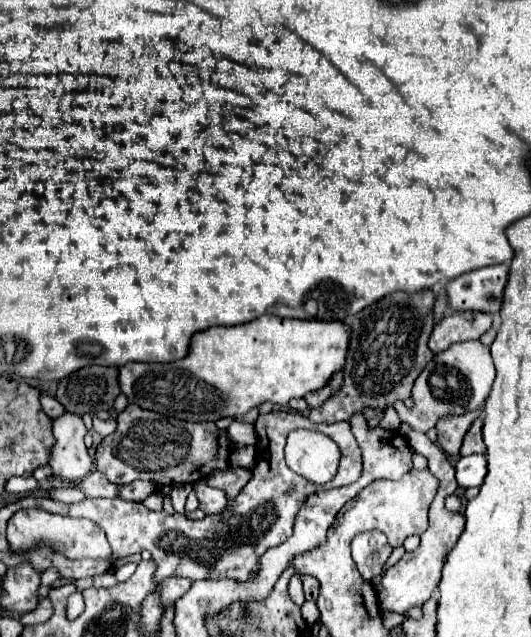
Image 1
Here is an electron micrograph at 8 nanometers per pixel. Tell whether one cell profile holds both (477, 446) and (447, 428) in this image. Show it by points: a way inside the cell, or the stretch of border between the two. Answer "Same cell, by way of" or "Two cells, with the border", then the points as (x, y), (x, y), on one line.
Two cells, with the border (460, 455), (464, 437), (466, 436), (468, 429), (470, 429), (472, 423), (474, 423), (476, 419), (482, 417)

